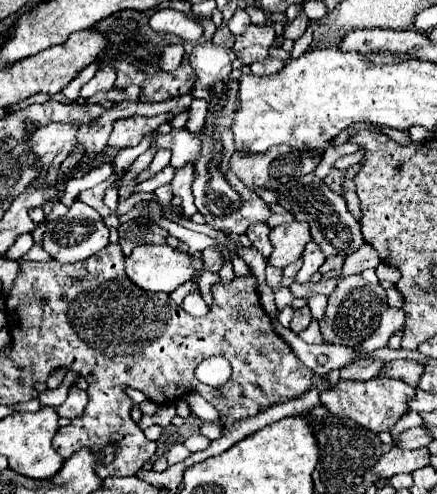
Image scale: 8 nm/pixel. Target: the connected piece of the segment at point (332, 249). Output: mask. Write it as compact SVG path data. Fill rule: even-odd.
M305 174L293 182L287 182L277 188L277 204L293 214L295 220L307 222L311 228L311 238L319 244L325 256L349 256L353 254L365 240L359 230L359 222L347 212L343 196L335 194L321 178L315 174Z

